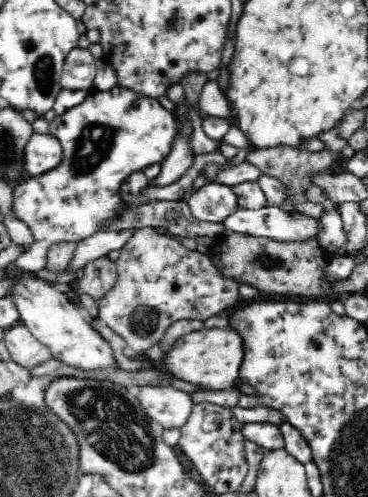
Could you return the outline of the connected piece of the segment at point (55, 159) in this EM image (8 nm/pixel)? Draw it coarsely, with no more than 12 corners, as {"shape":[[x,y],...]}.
{"shape":[[30,135],[22,170],[40,175],[60,163],[56,136]]}

